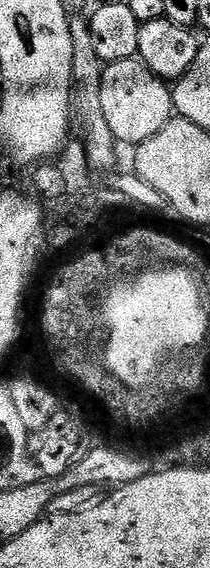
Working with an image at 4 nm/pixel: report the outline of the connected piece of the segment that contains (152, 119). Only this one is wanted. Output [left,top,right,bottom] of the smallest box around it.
[101,58,174,146]

